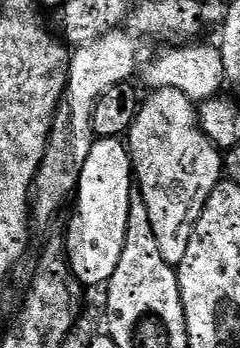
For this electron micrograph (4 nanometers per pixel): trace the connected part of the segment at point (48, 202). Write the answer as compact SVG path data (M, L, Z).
M112 30L73 52L70 80L66 82L66 96L58 108L58 114L54 116L54 129L50 132L46 145L46 156L34 179L32 215L37 222L38 219L42 223L48 222L61 209L62 202L69 195L71 198L75 194L78 178L96 138L92 117L104 93L122 83L130 83L139 70L138 43L128 32L122 30Z

